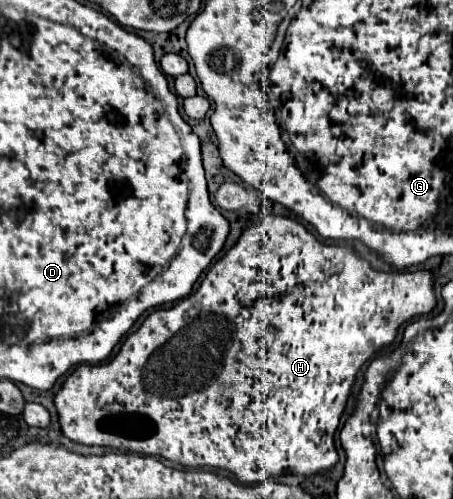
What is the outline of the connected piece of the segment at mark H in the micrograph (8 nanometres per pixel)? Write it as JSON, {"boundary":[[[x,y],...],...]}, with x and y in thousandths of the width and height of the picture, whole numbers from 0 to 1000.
{"boundary":[[[589,431],[581,443],[545,455],[523,487],[475,523],[475,531],[457,543],[439,579],[400,599],[391,611],[373,619],[338,623],[316,651],[289,667],[267,703],[241,719],[236,727],[214,731],[174,731],[135,772],[117,808],[130,832],[135,868],[179,892],[219,892],[245,896],[263,904],[294,904],[333,916],[360,916],[386,932],[413,940],[497,940],[523,956],[528,968],[576,968],[589,960],[611,960],[611,952],[700,952],[709,944],[731,944],[748,928],[748,912],[740,900],[740,864],[748,856],[748,840],[762,824],[762,812],[775,796],[775,780],[797,731],[806,731],[832,703],[863,691],[876,675],[881,651],[898,647],[921,631],[947,631],[965,615],[960,599],[960,543],[828,543],[810,519],[788,511],[784,499],[753,491],[717,491],[700,483],[664,447],[638,435]]]}

